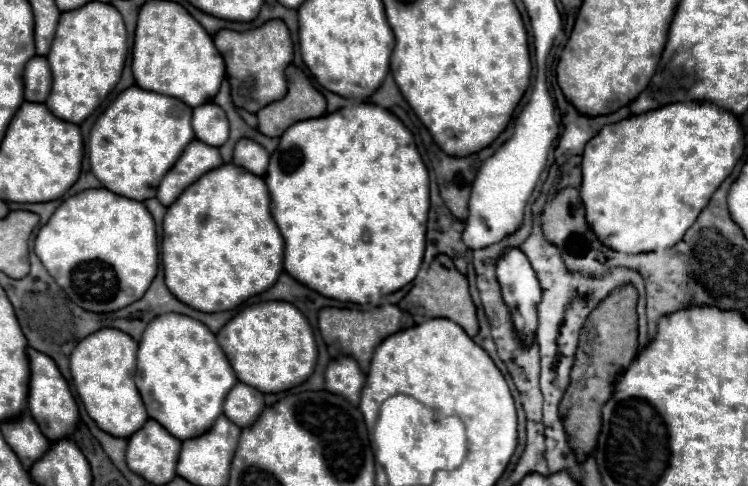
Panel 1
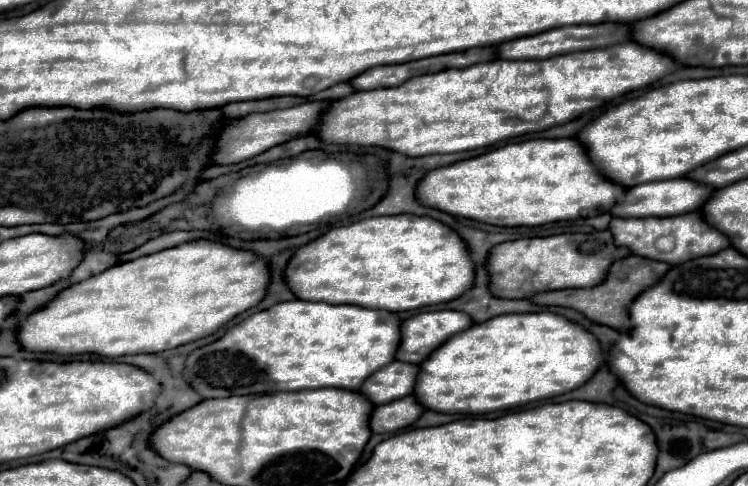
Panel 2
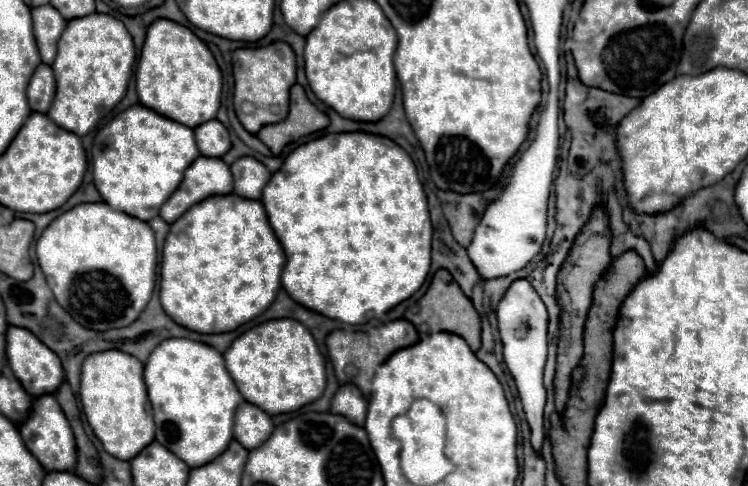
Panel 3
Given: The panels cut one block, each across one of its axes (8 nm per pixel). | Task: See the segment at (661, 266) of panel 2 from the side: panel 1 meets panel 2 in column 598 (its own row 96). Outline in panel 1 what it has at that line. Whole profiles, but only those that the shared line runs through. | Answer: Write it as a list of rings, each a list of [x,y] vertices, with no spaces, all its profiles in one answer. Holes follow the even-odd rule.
[[[294,64],[290,66],[292,68],[286,70],[286,74],[290,74],[286,96],[282,100],[270,102],[266,108],[256,112],[258,130],[270,138],[282,136],[288,126],[300,120],[318,118],[326,112],[326,98],[312,86],[308,76],[300,68],[296,68]],[[292,74],[298,74],[298,84]]]

